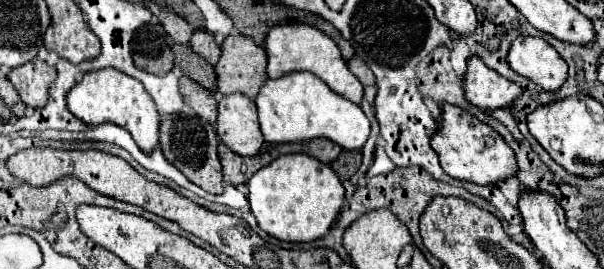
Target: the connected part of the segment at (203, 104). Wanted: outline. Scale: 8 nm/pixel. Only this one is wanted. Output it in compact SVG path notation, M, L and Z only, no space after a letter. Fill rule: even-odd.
M182 77L180 95L204 121L208 121L208 123L216 121L216 99L212 97L212 93L208 89L200 87L196 81L192 81L188 77Z

